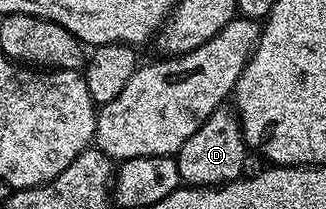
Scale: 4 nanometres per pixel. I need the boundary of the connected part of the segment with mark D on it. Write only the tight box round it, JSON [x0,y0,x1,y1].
[175,105,247,187]

